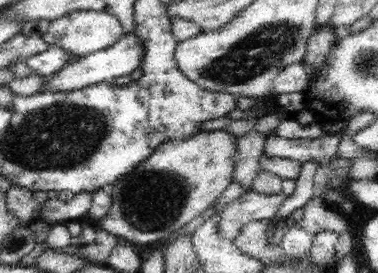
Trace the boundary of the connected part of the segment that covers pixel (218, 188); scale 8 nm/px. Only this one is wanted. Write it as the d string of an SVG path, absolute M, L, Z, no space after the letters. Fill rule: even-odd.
M226 130L201 131L180 141L160 143L146 161L109 188L112 207L99 226L139 246L151 246L202 215L218 201L234 177L238 137Z

